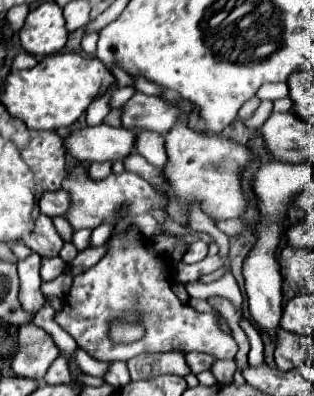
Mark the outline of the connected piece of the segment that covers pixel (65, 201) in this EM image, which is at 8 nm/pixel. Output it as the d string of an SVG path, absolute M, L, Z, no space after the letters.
M55 190L55 192L43 192L39 196L39 210L47 216L63 216L69 208L69 194L65 190Z

